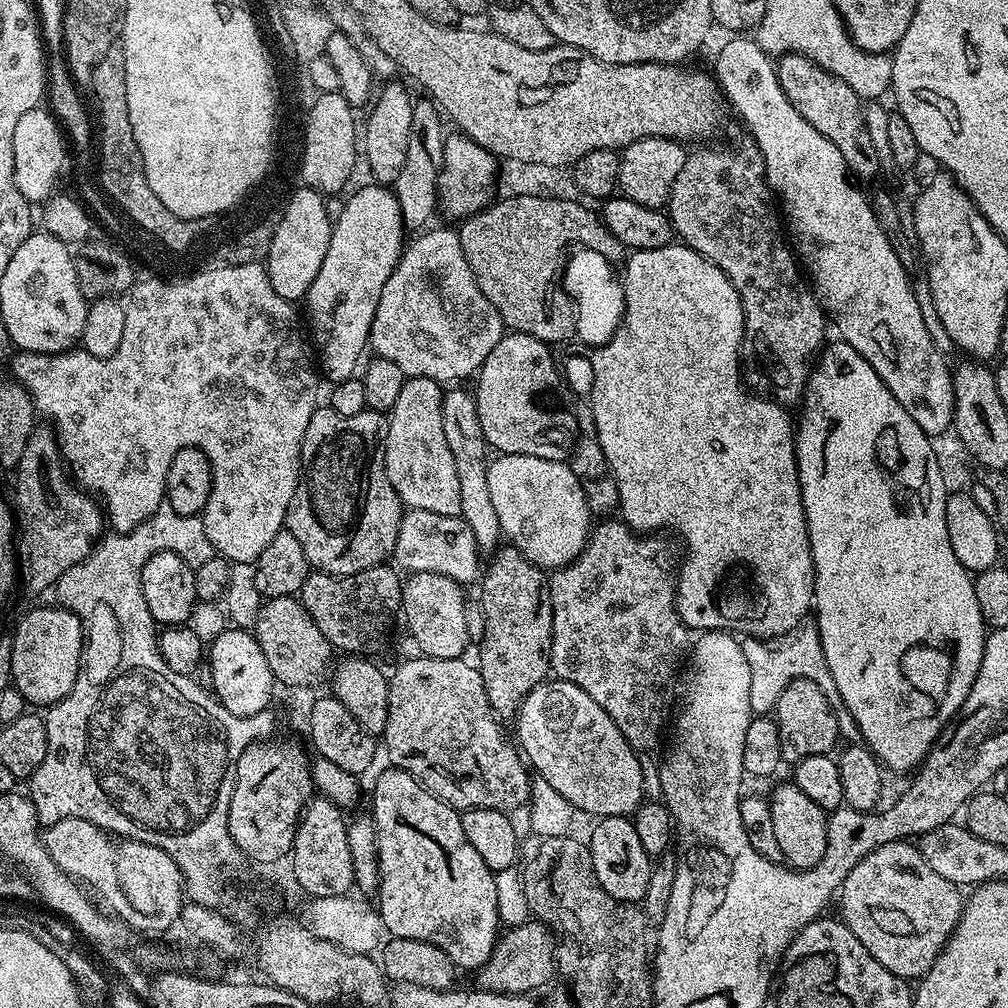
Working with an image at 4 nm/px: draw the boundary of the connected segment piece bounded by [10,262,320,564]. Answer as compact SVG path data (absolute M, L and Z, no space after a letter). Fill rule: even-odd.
M257 262L257 263L255 263L255 264L243 264L243 265L242 265L242 266L234 266L234 265L233 265L233 264L228 264L228 265L226 265L226 266L224 266L224 267L221 267L221 268L216 268L216 269L209 269L209 274L208 274L208 275L207 275L207 276L200 276L200 278L199 278L199 279L195 279L195 280L183 280L183 278L176 278L176 281L174 281L174 282L173 282L173 284L167 284L167 282L166 282L166 281L164 281L164 280L144 280L144 278L140 278L140 279L137 279L137 281L136 281L136 283L135 283L135 284L133 284L133 285L132 285L132 289L130 289L130 291L129 291L129 292L127 292L127 293L126 293L126 303L125 303L125 304L124 304L124 313L125 313L125 314L126 314L126 326L125 326L125 328L124 328L124 330L123 330L123 333L122 333L122 342L121 342L121 343L120 343L120 345L119 345L119 346L118 346L118 350L114 350L114 354L110 354L110 358L106 358L106 359L105 359L105 360L103 360L103 359L102 359L102 358L94 358L94 354L90 354L90 353L89 353L89 352L85 352L85 351L83 351L83 350L69 350L69 351L67 351L67 352L56 352L56 353L55 353L55 354L53 354L53 355L52 355L52 356L47 356L47 355L46 355L46 354L42 354L42 353L41 353L41 352L21 352L21 351L17 351L17 352L16 352L16 353L15 353L15 355L13 355L13 356L12 356L12 357L11 357L11 360L10 360L10 365L11 365L11 364L12 364L12 372L13 372L13 374L14 374L14 375L16 375L16 376L13 376L13 377L15 377L15 379L16 379L16 380L17 380L17 381L19 381L19 383L21 383L21 384L23 384L23 385L24 385L24 387L25 387L25 388L27 388L27 389L28 389L28 392L29 392L29 393L30 393L30 394L31 394L31 396L32 396L32 401L34 401L34 403L36 403L36 410L37 410L37 413L40 413L40 414L43 414L43 415L44 415L44 412L45 412L45 414L46 414L46 415L48 415L48 416L49 416L49 418L50 418L50 419L52 419L52 424L53 424L53 426L54 426L54 427L56 427L56 428L57 428L57 430L58 430L58 431L60 431L60 436L58 436L58 443L59 443L59 447L60 447L60 455L61 455L61 456L62 456L62 457L63 457L63 463L64 463L64 464L65 464L65 465L67 465L67 467L68 467L68 468L69 468L69 469L71 469L71 467L72 467L72 468L73 468L73 470L74 470L74 471L76 471L76 476L77 476L77 478L78 478L78 479L80 479L80 482L79 482L79 481L78 481L78 484L79 484L79 487L80 487L80 488L81 488L81 489L84 489L84 490L87 490L87 491L88 491L88 492L89 492L89 493L91 493L91 495L92 495L92 496L93 496L93 497L95 497L95 499L96 499L96 500L97 500L97 501L99 501L99 503L100 503L100 504L101 504L101 505L102 505L102 511L103 511L103 513L104 513L104 515L105 515L105 517L106 517L106 520L107 520L107 523L108 523L108 524L109 524L109 525L110 525L110 528L111 528L111 531L112 531L112 532L113 532L113 533L116 533L116 534L119 534L119 533L122 533L122 532L129 532L129 531L130 531L130 530L134 530L134 529L135 529L135 528L137 528L137 526L138 526L138 525L140 525L140 524L141 524L141 523L142 523L142 522L146 522L146 518L150 518L150 517L151 517L151 516L153 516L153 515L154 515L154 513L156 513L156 512L157 512L157 511L158 511L158 509L159 509L159 508L160 508L160 507L161 507L161 506L162 506L162 505L163 505L163 504L164 504L164 503L165 503L165 500L166 500L166 497L165 497L165 494L164 494L164 491L165 491L165 490L166 490L166 474L167 474L167 473L168 473L168 471L169 471L169 470L170 470L170 462L174 462L174 454L178 454L178 450L182 450L182 449L183 449L183 448L197 448L197 449L198 449L198 450L202 450L202 454L206 454L206 458L207 458L207 459L208 459L208 461L209 461L209 462L210 462L210 466L211 466L211 467L212 467L212 493L211 493L211 494L210 494L210 498L209 498L209 499L208 499L208 507L207 507L207 508L205 508L205 509L204 509L204 511L203 511L203 513L202 513L202 519L203 519L203 521L204 521L204 529L205 529L205 530L206 530L206 534L207 534L207 535L208 535L208 537L209 537L209 538L210 538L210 542L211 542L211 543L212 543L212 547L213 547L213 549L215 549L215 551L216 551L216 552L217 552L217 553L219 553L219 555L220 555L220 556L221 556L221 557L224 557L224 558L225 558L225 560L227 560L227 561L229 561L229 562L231 562L231 563L232 563L232 564L250 564L250 563L253 563L253 562L254 562L254 561L256 561L256 559L258 559L258 557L260 557L260 555L261 555L261 554L262 554L262 550L266 550L266 545L267 545L267 544L268 544L268 543L270 543L270 541L272 541L272 539L273 539L273 538L274 538L274 534L278 534L278 533L279 533L279 532L283 532L283 531L285 531L285 528L286 528L286 525L285 525L285 523L284 523L284 519L285 519L285 518L286 518L286 514L287 514L287 513L288 513L288 507L289 507L289 506L290 506L290 498L294 498L294 490L295 490L295 489L296 489L296 487L297 487L297 486L298 486L298 482L299 482L299 481L300 481L300 447L301 447L301 446L302 446L302 442L303 442L303 441L304 441L304 435L305 435L305 434L306 434L306 426L310 426L310 418L311 418L311 417L312 417L312 416L313 416L313 414L314 414L314 413L315 413L315 412L316 412L316 410L317 410L317 407L318 407L318 401L316 401L316 395L318 395L318 394L319 394L319 392L320 392L320 384L319 384L319 382L318 382L318 381L316 381L316 374L317 374L317 376L318 376L318 368L317 368L317 365L316 365L316 364L315 364L315 363L314 363L314 360L313 360L313 357L312 357L312 356L311 356L311 355L310 355L310 348L309 348L309 345L308 345L308 344L307 344L307 343L306 343L306 340L305 340L305 344L306 344L306 345L304 345L304 340L303 340L303 338L302 338L302 337L300 337L300 324L299 324L299 322L298 322L298 321L296 321L296 312L295 312L295 310L294 310L294 309L292 309L292 308L295 308L295 307L294 307L294 304L293 304L293 301L291 301L291 300L284 300L284 299L283 299L283 298L282 298L282 297L280 297L280 296L279 296L279 294L278 294L278 293L276 293L276 292L275 292L275 290L274 290L274 286L270 286L270 278L269 278L269 277L268 277L268 269L267 269L267 267L265 267L265 265L264 265L264 264L263 264L263 263L260 263L260 262Z

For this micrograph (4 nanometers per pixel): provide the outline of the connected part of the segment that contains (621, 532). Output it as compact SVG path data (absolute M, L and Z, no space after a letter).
M601 519L591 529L587 544L581 550L580 556L564 568L555 569L550 576L552 589L552 672L559 679L586 690L586 694L590 694L590 698L594 698L594 702L598 702L598 706L602 706L602 710L606 710L606 714L610 714L610 718L614 718L614 726L618 726L618 730L622 730L626 742L630 742L630 746L640 754L651 753L651 748L660 740L660 731L664 728L664 711L668 708L668 687L671 686L672 679L674 679L673 684L677 679L678 669L690 648L690 629L682 622L676 609L675 583L664 577L664 564L660 561L660 548L648 540L651 539L633 532L623 519Z

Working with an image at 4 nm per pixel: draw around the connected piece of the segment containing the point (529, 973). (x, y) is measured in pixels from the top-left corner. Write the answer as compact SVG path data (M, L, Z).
M529 918L516 927L509 927L504 933L492 947L492 953L484 967L479 969L479 987L485 992L535 993L535 988L542 987L556 972L553 933L548 925L535 918Z

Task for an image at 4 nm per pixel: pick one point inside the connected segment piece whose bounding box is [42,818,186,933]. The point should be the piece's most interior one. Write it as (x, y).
(141, 885)

